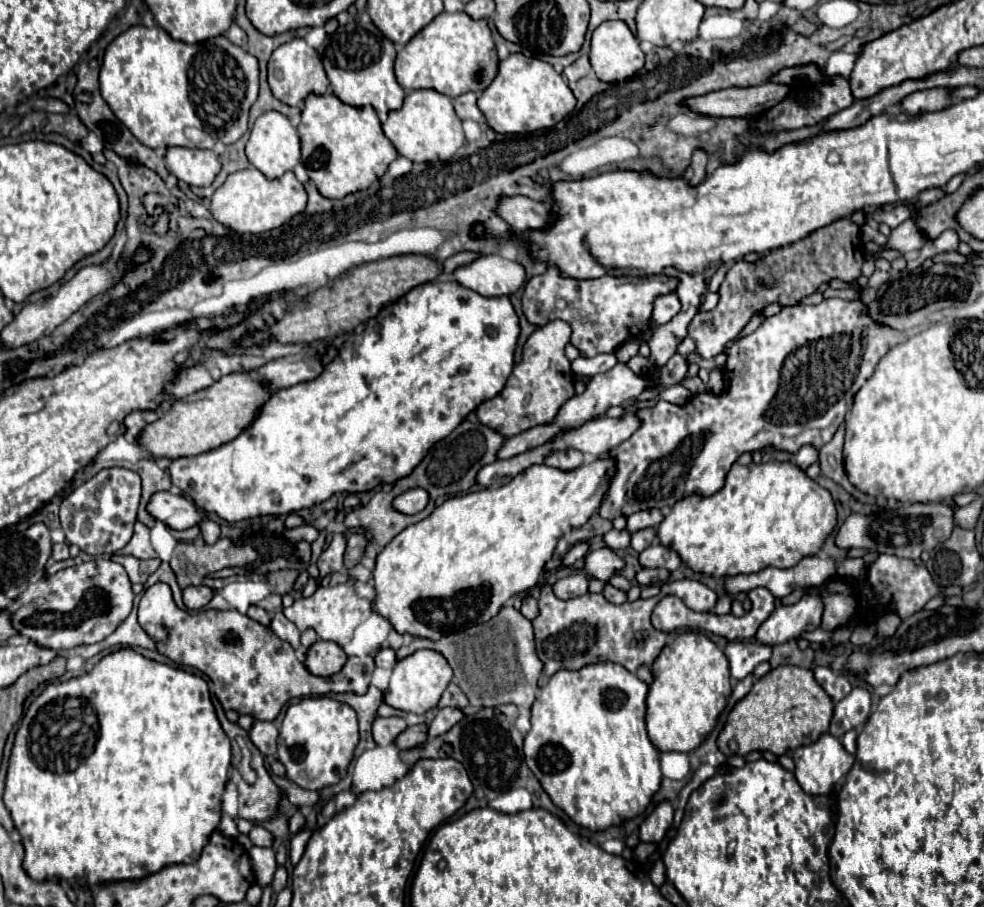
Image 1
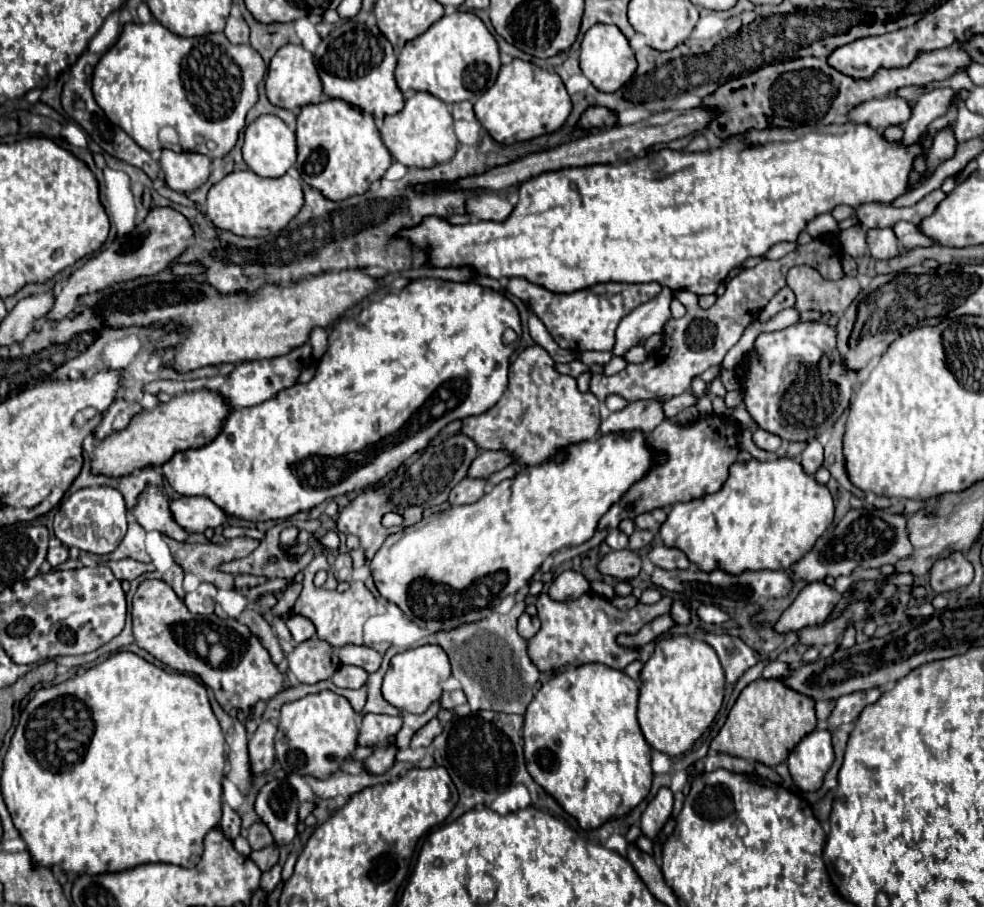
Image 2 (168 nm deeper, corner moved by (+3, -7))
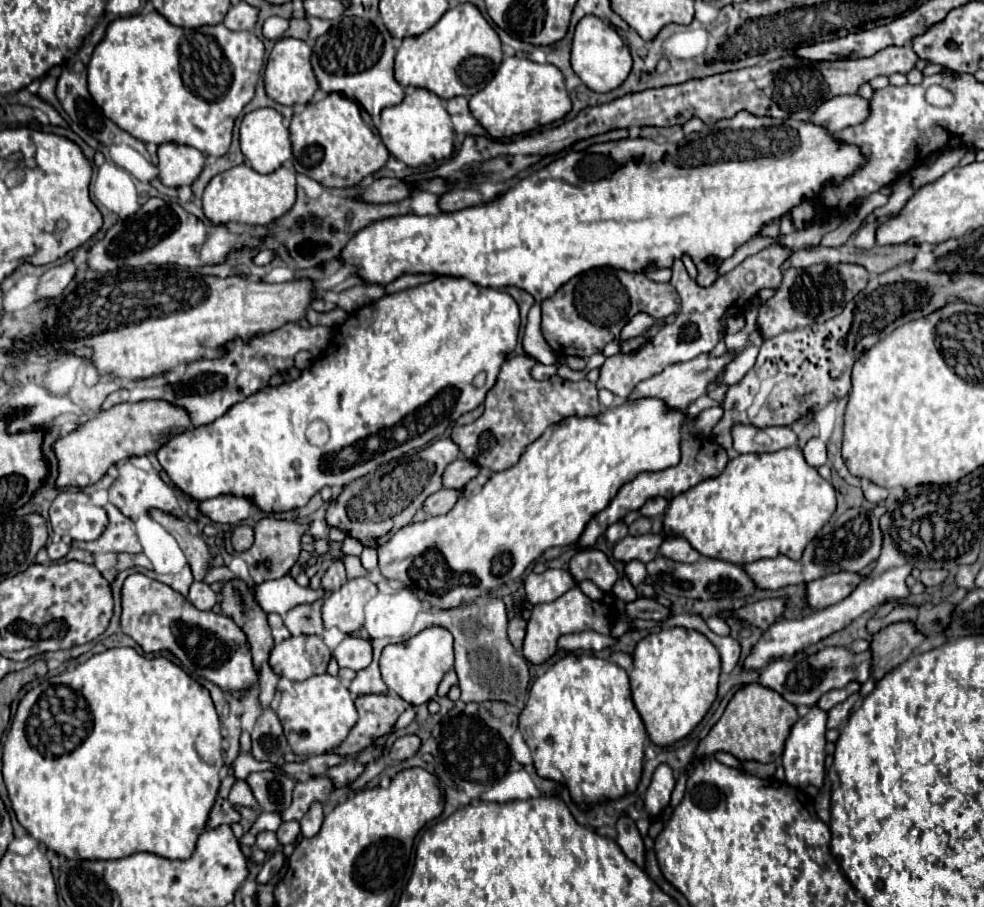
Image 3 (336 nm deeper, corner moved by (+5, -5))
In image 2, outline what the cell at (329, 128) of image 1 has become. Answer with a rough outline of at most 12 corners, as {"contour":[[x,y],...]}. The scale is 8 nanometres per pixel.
{"contour":[[343,99],[297,115],[297,171],[327,199],[363,195],[391,161]]}

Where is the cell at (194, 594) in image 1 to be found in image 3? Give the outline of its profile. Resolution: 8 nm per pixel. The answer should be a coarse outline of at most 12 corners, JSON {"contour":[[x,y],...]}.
{"contour":[[203,581],[191,585],[187,599],[201,611],[217,603],[215,591]]}

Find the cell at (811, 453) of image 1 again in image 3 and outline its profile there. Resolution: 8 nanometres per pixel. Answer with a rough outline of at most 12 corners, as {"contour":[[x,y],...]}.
{"contour":[[809,439],[803,455],[811,467],[827,461],[825,443]]}

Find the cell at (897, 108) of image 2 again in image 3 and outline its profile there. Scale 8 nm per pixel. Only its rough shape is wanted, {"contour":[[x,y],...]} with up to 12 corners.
{"contour":[[833,97],[811,123],[831,133],[867,121],[869,99]]}

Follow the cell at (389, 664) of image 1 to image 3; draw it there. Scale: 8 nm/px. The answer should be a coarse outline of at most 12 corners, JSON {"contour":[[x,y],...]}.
{"contour":[[347,635],[333,651],[339,667],[361,671],[371,665],[367,639]]}

